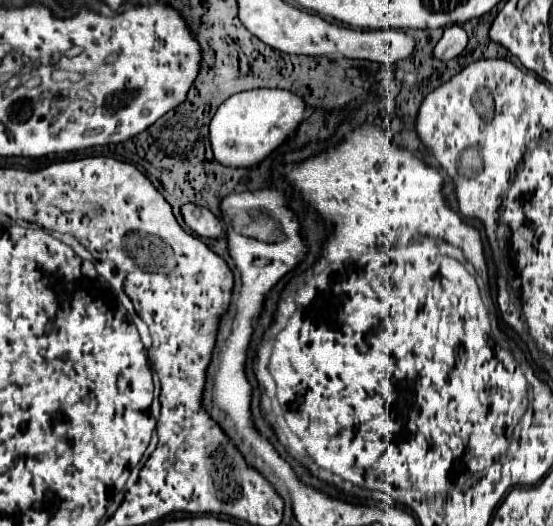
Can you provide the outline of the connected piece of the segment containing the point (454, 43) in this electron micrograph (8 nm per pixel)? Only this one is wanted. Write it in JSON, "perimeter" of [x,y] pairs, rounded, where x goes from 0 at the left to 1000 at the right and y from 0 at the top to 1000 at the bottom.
{"perimeter":[[[832,48],[807,51],[799,74],[788,82],[788,89],[781,97],[781,108],[792,116],[814,116],[839,97],[843,82],[846,82],[846,70]]]}

